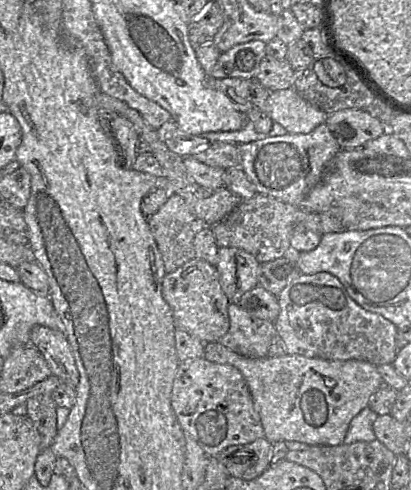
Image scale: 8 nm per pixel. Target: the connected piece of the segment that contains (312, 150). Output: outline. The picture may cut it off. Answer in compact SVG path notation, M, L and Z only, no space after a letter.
M324 123L308 134L287 133L237 144L239 167L254 185L257 193L271 196L284 203L301 207L307 194L321 181L328 163L340 147Z

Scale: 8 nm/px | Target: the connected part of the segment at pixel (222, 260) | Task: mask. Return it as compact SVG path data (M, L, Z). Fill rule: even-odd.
M219 247L215 266L220 286L232 302L258 285L260 263L254 256L236 247Z

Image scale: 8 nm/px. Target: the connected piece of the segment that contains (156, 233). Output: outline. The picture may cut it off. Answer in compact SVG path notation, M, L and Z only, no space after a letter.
M171 192L167 201L159 210L147 218L150 230L161 253L166 273L170 273L196 258L193 239L202 229L211 228L189 209L179 192Z

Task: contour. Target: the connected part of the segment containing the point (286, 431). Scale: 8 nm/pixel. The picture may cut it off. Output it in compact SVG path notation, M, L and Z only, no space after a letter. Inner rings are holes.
M219 341L204 343L205 358L215 363L235 366L243 375L255 410L260 415L264 437L271 443L300 441L312 445L340 445L352 419L369 405L373 395L384 383L377 366L360 360L328 360L285 353L279 357L247 357L229 350Z

